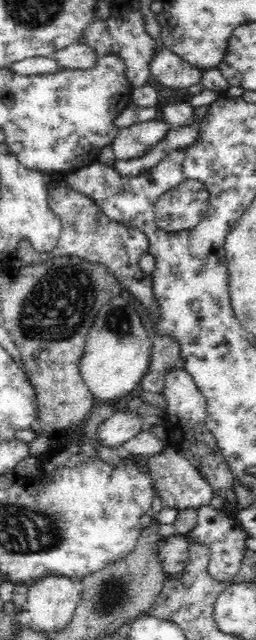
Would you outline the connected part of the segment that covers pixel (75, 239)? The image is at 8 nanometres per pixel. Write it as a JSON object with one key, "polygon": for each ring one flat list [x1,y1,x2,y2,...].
{"polygon":[[61,178,51,183,48,195,49,208,61,221,62,232,59,241,53,250,46,253,36,251,33,246,25,248,25,242,21,242,16,246,17,258,25,266,39,264,59,256,79,257,89,262,105,265,117,277,117,281,121,281,121,288,133,294,141,306,147,308,154,321,160,310,157,308,153,294,151,273,141,271,137,265,139,258,149,250,149,239,145,237,145,233,137,228,125,226,125,222,111,220,105,216,100,206,92,201,92,198,73,190,73,187]]}

